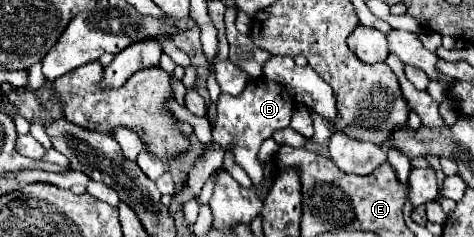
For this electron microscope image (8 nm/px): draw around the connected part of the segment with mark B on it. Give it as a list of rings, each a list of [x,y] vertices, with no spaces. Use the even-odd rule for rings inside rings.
[[[264,77],[258,81],[250,81],[248,87],[236,97],[232,97],[228,93],[220,93],[220,97],[218,97],[218,103],[216,103],[218,115],[216,115],[216,123],[212,127],[212,139],[224,151],[232,153],[234,161],[248,173],[248,177],[252,179],[256,189],[262,189],[266,183],[264,169],[262,169],[260,161],[256,159],[256,153],[264,139],[272,137],[276,131],[290,125],[292,109],[294,109],[294,99],[288,95],[288,91],[282,85],[268,81]]]

